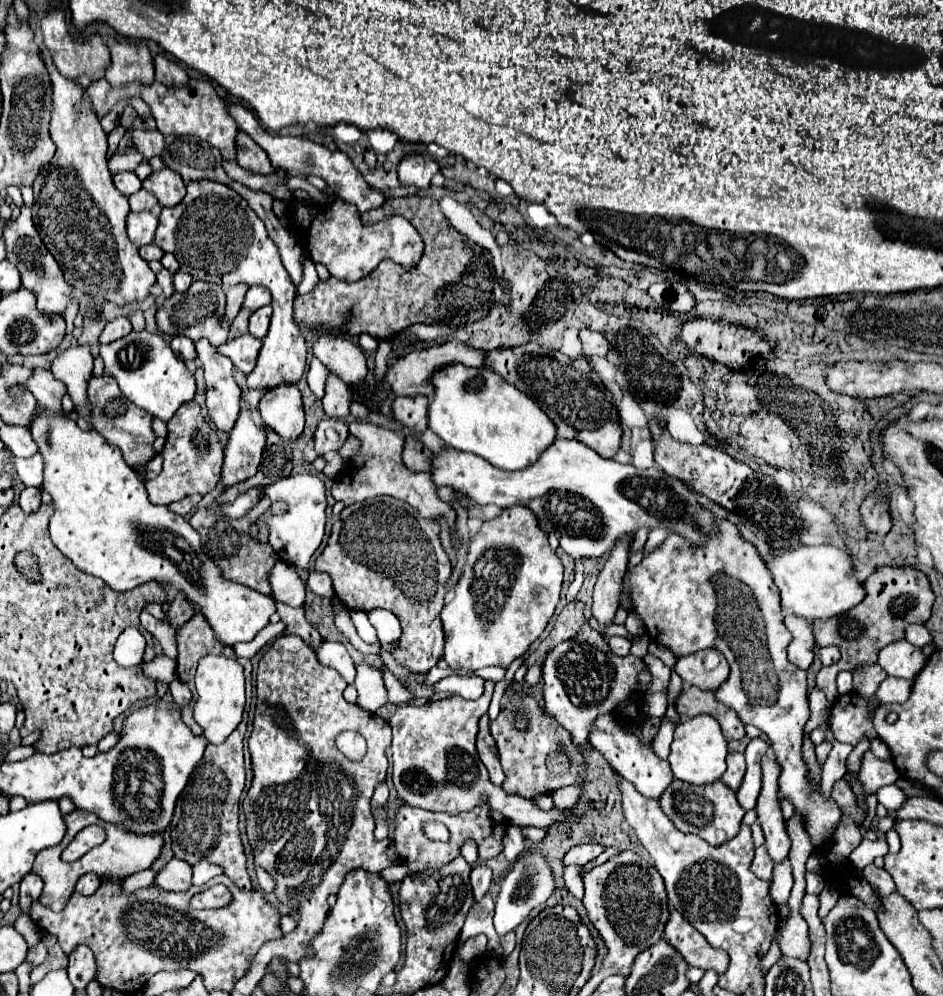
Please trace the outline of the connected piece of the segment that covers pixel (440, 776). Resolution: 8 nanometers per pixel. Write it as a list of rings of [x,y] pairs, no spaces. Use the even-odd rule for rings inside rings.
[[[486,681],[486,691],[476,701],[448,697],[426,705],[400,705],[390,717],[392,729],[392,781],[400,799],[412,807],[442,811],[456,815],[476,805],[488,803],[492,811],[500,811],[514,825],[550,827],[562,821],[574,821],[576,815],[560,809],[542,811],[520,795],[510,795],[502,787],[490,783],[484,763],[476,753],[478,719],[488,711],[494,693],[494,681]]]

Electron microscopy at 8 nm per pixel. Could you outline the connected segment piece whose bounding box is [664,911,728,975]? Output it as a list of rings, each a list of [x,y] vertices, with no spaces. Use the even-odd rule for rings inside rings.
[[[672,911],[664,929],[664,939],[680,951],[692,967],[714,969],[718,975],[728,969],[728,953],[714,949],[678,911]]]

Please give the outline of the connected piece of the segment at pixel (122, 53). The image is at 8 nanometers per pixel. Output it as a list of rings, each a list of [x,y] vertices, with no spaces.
[[[108,39],[110,67],[106,67],[106,81],[114,87],[128,85],[132,81],[152,83],[154,81],[154,61],[148,47],[140,41],[118,41]]]

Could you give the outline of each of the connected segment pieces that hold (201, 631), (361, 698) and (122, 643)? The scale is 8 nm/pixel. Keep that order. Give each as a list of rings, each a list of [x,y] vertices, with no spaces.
[[[196,611],[196,615],[188,623],[184,623],[184,627],[178,629],[176,641],[178,641],[178,661],[176,661],[178,663],[178,679],[182,683],[186,683],[192,692],[192,701],[188,707],[184,707],[182,719],[188,723],[188,727],[192,729],[194,735],[202,735],[200,725],[192,717],[192,705],[198,698],[194,682],[198,659],[202,659],[204,655],[236,657],[236,653],[232,647],[224,647],[216,639],[212,627],[208,627],[208,621],[204,619],[204,615],[200,615],[200,611]]]
[[[358,663],[356,665],[356,679],[354,687],[358,689],[358,705],[370,713],[388,705],[388,691],[382,681],[382,671],[376,665]]]
[[[128,627],[116,641],[114,659],[122,667],[136,667],[144,661],[142,659],[144,647],[146,647],[146,641],[144,641],[142,633],[136,627]]]

